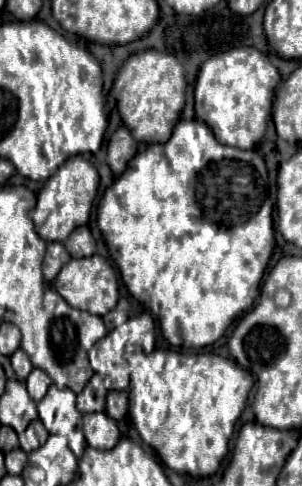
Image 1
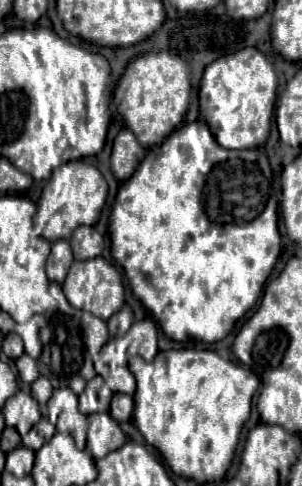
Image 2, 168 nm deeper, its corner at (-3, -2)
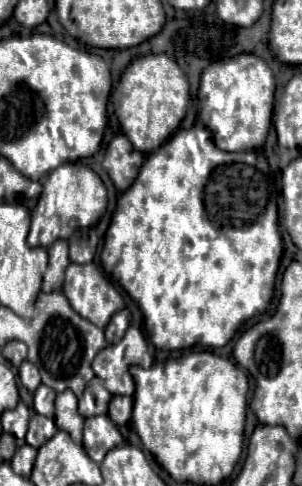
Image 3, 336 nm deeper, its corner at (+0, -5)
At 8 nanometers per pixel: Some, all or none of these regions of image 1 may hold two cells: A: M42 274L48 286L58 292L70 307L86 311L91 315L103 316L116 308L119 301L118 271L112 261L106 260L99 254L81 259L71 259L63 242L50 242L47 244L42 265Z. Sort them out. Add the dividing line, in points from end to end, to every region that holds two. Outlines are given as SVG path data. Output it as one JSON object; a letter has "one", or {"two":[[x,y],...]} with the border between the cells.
{"A":{"two":[[71,260],[57,273],[51,285]]}}

